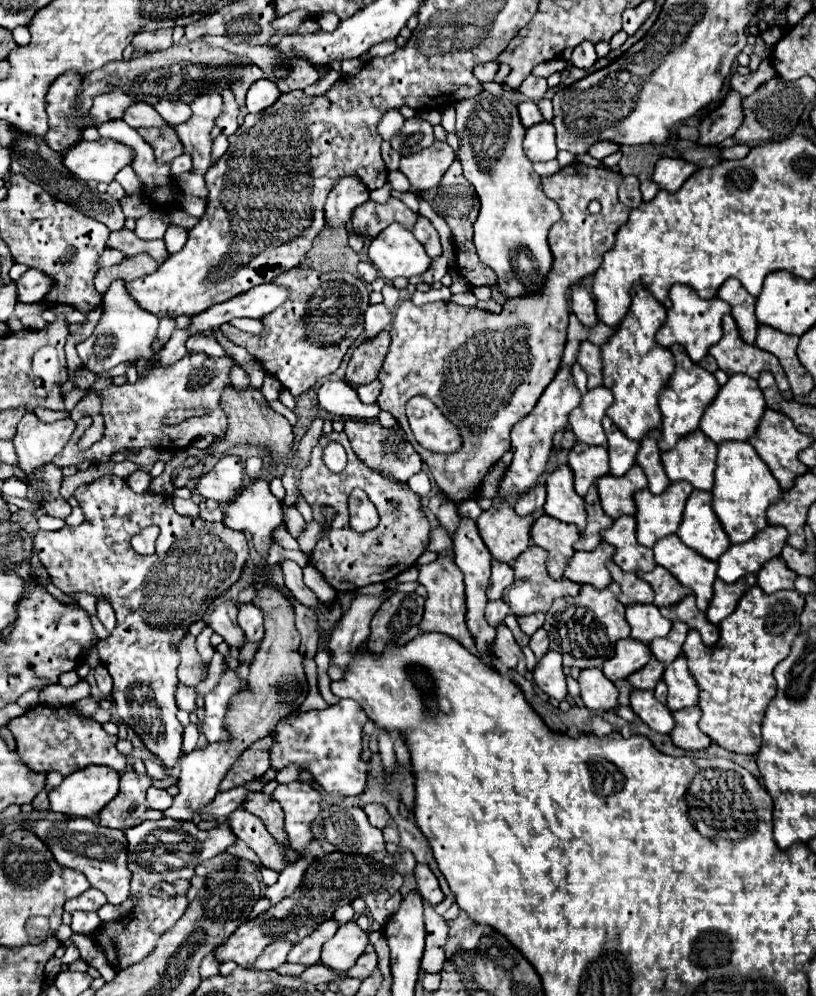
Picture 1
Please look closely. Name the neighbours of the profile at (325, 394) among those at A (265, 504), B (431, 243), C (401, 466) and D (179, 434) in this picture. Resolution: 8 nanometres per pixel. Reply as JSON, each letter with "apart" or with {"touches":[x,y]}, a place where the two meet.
{"A":"apart","B":"apart","C":{"touches":[359,419]},"D":"apart"}

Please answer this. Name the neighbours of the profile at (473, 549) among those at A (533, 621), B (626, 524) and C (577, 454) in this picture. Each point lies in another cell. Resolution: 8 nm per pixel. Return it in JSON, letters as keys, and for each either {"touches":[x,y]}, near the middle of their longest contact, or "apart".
{"A":"apart","B":"apart","C":"apart"}

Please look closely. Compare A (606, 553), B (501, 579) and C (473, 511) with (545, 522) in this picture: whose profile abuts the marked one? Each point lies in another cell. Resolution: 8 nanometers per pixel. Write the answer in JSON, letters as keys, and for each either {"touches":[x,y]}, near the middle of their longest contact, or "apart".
{"A":{"touches":[565,564]},"B":"apart","C":"apart"}

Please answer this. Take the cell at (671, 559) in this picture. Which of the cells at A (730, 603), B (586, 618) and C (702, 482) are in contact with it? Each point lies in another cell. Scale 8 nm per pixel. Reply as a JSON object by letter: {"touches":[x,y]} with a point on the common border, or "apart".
{"A":{"touches":[712,594]},"B":"apart","C":"apart"}

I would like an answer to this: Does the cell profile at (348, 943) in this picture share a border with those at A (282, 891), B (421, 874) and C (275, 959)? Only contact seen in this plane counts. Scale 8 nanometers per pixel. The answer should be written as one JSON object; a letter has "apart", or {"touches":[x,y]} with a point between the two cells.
{"A":"apart","B":"apart","C":"apart"}

